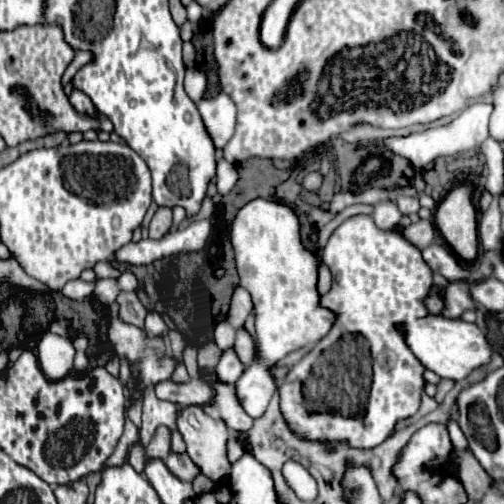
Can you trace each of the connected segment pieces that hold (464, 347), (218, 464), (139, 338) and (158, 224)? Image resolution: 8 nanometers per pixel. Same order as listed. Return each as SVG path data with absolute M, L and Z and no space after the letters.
M425 315L415 321L397 323L397 329L403 333L407 347L421 361L423 367L435 371L439 377L459 381L467 377L475 367L483 365L491 357L491 347L475 323L463 319L447 319L443 315Z
M201 405L181 407L177 411L177 431L183 435L183 441L187 445L187 455L199 465L203 475L207 475L215 483L225 481L229 477L231 463L227 461L227 455L225 455L225 445L227 445L227 439L229 439L229 429L227 429L223 419L209 417L203 411Z
M117 319L117 355L123 355L127 359L131 373L133 373L131 383L127 383L127 407L131 407L147 387L151 387L159 381L171 379L171 375L177 367L177 359L171 355L163 337L147 335L145 329L129 325L121 319Z
M159 207L149 225L149 237L161 239L173 227L173 213L169 207Z

